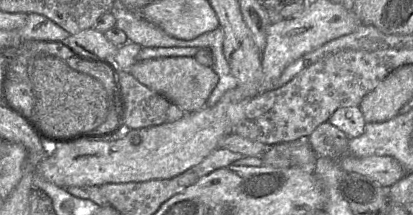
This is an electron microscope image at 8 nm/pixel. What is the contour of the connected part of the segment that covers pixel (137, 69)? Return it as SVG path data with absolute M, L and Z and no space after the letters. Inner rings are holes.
M186 56L140 60L130 67L130 73L142 84L162 94L186 112L197 111L205 107L219 80L212 66L205 66L195 57Z

